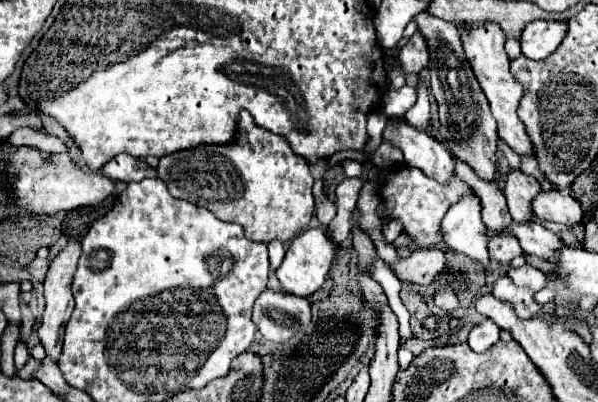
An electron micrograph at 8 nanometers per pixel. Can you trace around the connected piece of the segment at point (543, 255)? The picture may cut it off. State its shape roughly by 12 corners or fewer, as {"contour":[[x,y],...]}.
{"contour":[[537,221],[511,223],[525,253],[555,261],[563,249],[559,237]]}

